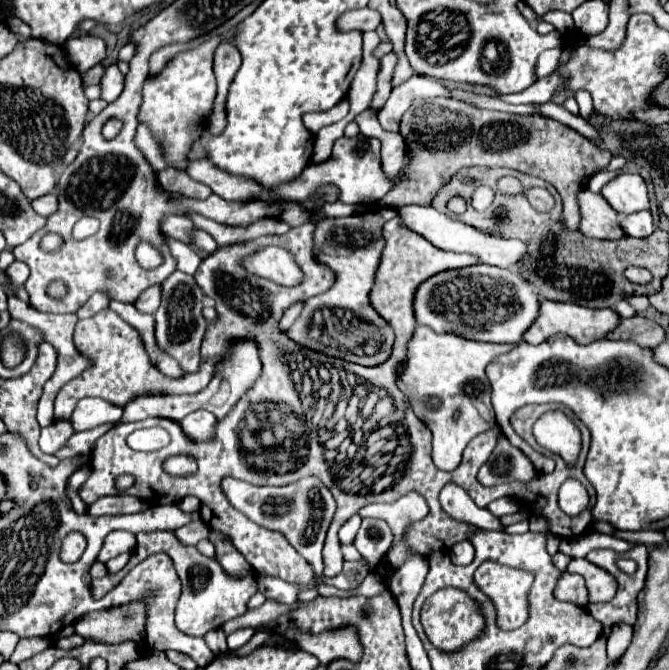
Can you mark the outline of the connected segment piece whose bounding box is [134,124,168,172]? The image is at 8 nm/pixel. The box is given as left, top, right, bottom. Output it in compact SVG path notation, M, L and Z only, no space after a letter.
M140 124L138 126L134 142L144 154L146 160L154 166L156 172L168 168L168 160L162 156L159 145L153 138L148 126L145 124Z

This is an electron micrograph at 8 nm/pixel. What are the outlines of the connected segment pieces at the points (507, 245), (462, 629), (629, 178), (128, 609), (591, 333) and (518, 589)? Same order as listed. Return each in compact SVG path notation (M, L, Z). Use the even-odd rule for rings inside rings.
M412 204L412 206L398 208L398 214L402 216L402 222L410 230L418 230L418 234L422 234L424 238L428 238L440 250L476 254L478 258L482 258L484 264L492 264L492 266L500 266L500 268L510 268L510 266L518 264L526 256L526 252L528 252L528 248L526 248L526 244L522 240L504 240L504 238L484 236L476 228L472 228L472 226L468 226L464 222L456 222L456 220L448 218L446 214L438 212L436 208L426 208L426 206L414 206Z
M440 588L434 592L422 606L422 626L428 636L428 640L442 652L456 652L462 650L462 646L470 644L472 640L480 638L486 630L486 620L482 616L482 608L476 604L474 598L470 598L464 590L458 588Z
M618 174L616 180L604 186L602 196L618 214L632 214L650 208L646 182L638 174Z
M130 602L128 606L116 606L100 612L86 614L74 628L76 634L104 644L120 644L126 640L144 642L144 618L146 610L140 602Z
M544 300L542 306L540 306L538 320L524 334L524 342L542 344L544 340L548 340L550 336L560 332L560 334L570 336L578 344L590 344L590 342L606 338L606 334L612 332L618 324L620 324L620 316L610 308L606 308L606 310L588 310L584 306L572 306L572 304L564 304L564 302L548 302L548 300Z
M485 561L476 570L474 582L478 582L478 586L492 598L500 626L516 628L524 622L528 616L526 592L534 582L532 572Z

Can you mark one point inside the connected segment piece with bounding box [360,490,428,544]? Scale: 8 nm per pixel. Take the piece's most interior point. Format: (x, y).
(412, 507)

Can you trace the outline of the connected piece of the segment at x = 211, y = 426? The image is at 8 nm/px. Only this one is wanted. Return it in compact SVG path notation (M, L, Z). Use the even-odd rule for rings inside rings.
M198 410L186 416L180 422L180 428L192 442L210 442L214 440L214 434L216 434L216 422L218 420L214 418L214 414Z

